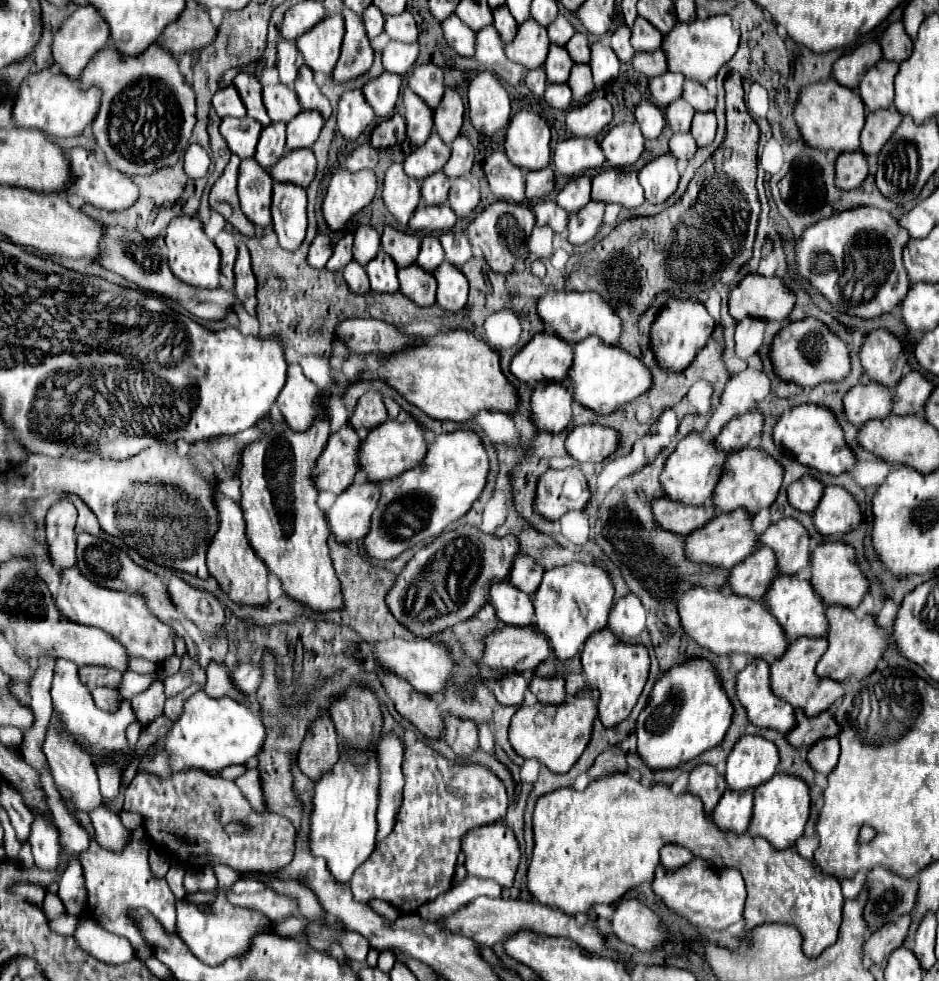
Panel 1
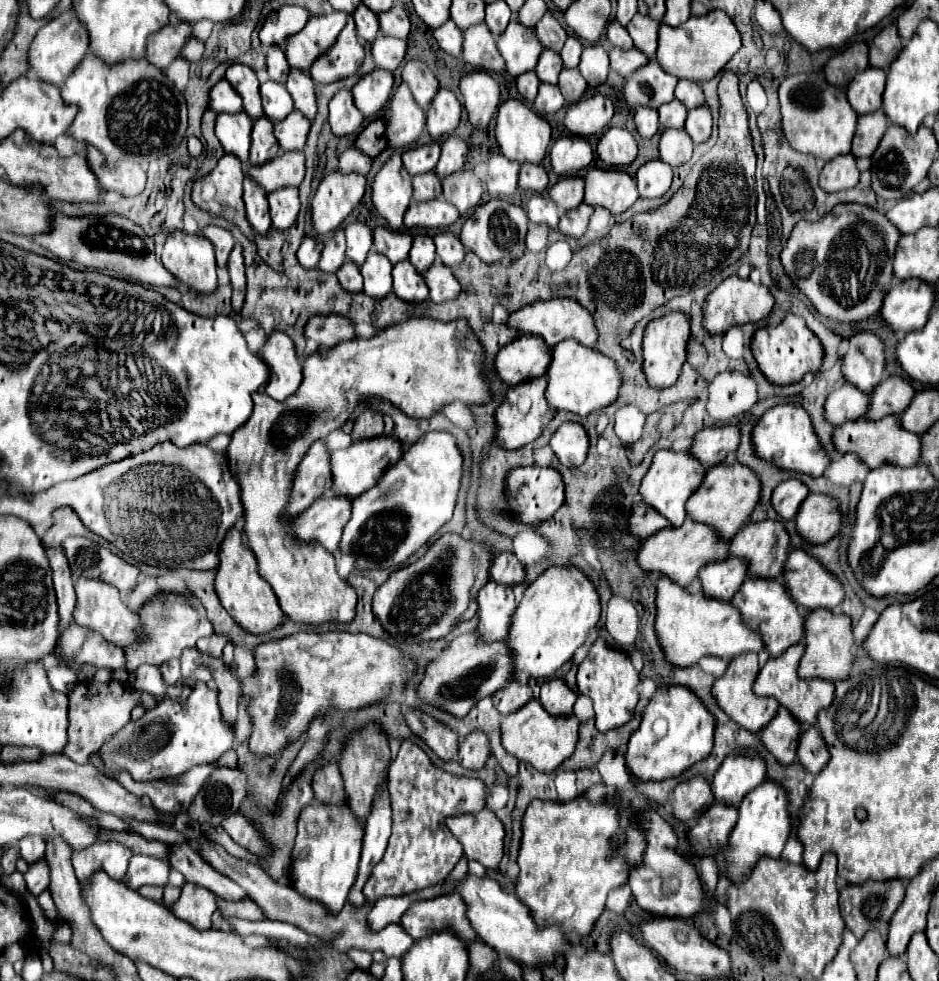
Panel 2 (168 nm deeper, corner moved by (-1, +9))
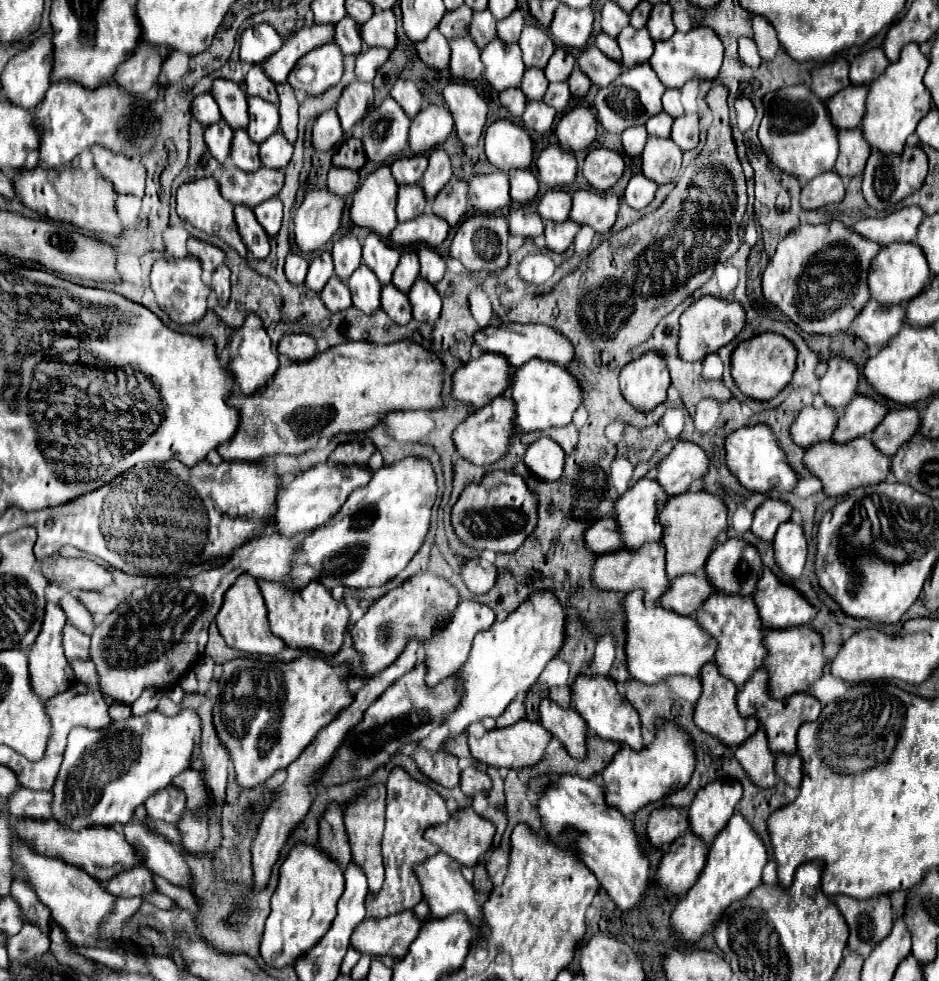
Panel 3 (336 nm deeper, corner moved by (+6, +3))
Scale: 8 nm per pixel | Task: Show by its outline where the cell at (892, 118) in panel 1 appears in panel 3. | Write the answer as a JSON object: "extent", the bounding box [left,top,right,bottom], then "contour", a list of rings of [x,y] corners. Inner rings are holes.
{"extent":[836,127,870,175],"contour":[[[860,127],[856,129],[844,129],[838,133],[840,139],[840,155],[836,161],[836,171],[844,175],[858,175],[864,171],[866,159],[870,155],[870,145],[864,139],[864,133]]]}

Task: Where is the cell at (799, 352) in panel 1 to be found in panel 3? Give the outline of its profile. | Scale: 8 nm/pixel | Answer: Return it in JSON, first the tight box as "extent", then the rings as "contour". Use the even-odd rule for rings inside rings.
{"extent":[732,333,798,401],"contour":[[[760,333],[748,341],[742,341],[734,349],[732,377],[744,395],[758,399],[758,401],[768,401],[768,399],[776,397],[792,381],[792,375],[796,371],[796,359],[798,359],[796,345],[792,341],[788,341],[784,335]]]}

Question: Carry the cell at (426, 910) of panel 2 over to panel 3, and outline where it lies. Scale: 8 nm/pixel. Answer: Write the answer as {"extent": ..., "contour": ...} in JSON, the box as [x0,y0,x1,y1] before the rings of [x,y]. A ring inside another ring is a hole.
{"extent":[350,911,424,957],"contour":[[[400,911],[400,913],[396,913],[392,917],[384,917],[384,919],[364,919],[352,933],[350,943],[358,951],[368,953],[368,955],[384,953],[384,955],[392,955],[392,957],[404,957],[410,943],[418,937],[422,923],[424,923],[424,919],[418,919],[414,911]]]}

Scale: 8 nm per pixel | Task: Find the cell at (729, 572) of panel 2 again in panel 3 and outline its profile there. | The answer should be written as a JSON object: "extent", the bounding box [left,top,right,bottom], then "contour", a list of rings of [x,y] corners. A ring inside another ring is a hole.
{"extent":[660,575,716,615],"contour":[[[680,575],[672,579],[668,593],[660,599],[660,605],[682,615],[694,615],[714,593],[716,587],[706,575]]]}

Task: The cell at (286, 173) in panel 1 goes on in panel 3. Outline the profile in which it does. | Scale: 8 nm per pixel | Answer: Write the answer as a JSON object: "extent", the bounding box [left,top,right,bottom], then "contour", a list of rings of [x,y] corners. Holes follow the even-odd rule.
{"extent":[220,163,284,207],"contour":[[[228,163],[220,177],[220,191],[224,199],[232,201],[234,205],[248,205],[256,207],[270,197],[276,197],[284,187],[284,169],[268,169],[260,167],[254,173],[246,173],[236,165]]]}

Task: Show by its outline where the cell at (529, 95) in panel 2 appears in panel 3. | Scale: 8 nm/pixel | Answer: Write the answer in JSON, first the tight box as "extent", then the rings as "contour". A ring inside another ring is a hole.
{"extent":[500,87,526,117],"contour":[[[518,87],[504,89],[500,93],[500,103],[510,111],[512,117],[522,117],[522,113],[526,109],[526,97],[524,97],[524,93]]]}

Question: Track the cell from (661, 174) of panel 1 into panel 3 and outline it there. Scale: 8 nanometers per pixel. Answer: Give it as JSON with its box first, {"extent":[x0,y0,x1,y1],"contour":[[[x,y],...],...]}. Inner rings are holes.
{"extent":[624,173,658,209],"contour":[[[636,173],[624,191],[624,201],[634,209],[644,209],[652,203],[656,189],[658,189],[656,181],[644,177],[642,173]]]}

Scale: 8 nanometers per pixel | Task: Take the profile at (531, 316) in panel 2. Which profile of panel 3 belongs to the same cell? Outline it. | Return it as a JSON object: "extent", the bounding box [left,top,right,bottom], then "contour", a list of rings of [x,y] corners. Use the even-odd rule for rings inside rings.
{"extent":[474,323,574,367],"contour":[[[506,323],[506,325],[488,325],[484,329],[480,329],[474,335],[474,343],[482,349],[482,351],[490,351],[490,353],[500,353],[504,357],[508,357],[512,367],[520,367],[524,363],[528,363],[532,357],[540,357],[546,361],[556,361],[558,365],[564,365],[570,361],[570,357],[574,357],[574,345],[568,337],[564,337],[560,331],[556,331],[550,325],[542,325],[542,323]]]}

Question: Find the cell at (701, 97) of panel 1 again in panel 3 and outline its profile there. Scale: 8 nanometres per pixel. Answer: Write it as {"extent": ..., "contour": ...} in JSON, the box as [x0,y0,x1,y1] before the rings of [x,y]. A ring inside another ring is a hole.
{"extent":[662,89,684,117],"contour":[[[666,89],[664,97],[662,97],[662,105],[664,105],[664,111],[668,111],[668,115],[672,115],[672,117],[684,115],[684,109],[680,103],[680,89]]]}

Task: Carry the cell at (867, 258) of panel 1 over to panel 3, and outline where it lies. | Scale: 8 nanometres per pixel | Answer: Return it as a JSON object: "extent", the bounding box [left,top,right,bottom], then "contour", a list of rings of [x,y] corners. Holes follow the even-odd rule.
{"extent":[764,219,880,333],"contour":[[[840,219],[820,225],[800,225],[778,243],[776,253],[764,271],[764,297],[806,333],[842,333],[870,299],[868,271],[880,249],[878,243],[858,235]]]}

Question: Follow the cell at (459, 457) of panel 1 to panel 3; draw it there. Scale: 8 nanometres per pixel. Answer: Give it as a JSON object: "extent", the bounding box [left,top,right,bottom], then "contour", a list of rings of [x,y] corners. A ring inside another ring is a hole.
{"extent":[288,457,438,589],"contour":[[[404,457],[394,465],[380,467],[368,485],[356,489],[348,497],[348,501],[332,517],[332,521],[314,529],[310,535],[304,537],[300,553],[292,563],[292,581],[288,583],[290,589],[302,589],[308,581],[320,581],[328,589],[336,585],[366,589],[366,587],[380,587],[386,581],[394,579],[424,545],[436,497],[438,497],[438,485],[434,465],[430,459]]]}

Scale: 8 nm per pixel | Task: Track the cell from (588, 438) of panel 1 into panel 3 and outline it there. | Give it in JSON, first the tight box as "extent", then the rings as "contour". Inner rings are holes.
{"extent":[524,437,566,481],"contour":[[[540,437],[528,447],[524,463],[540,479],[556,481],[564,471],[564,459],[566,453],[556,441],[552,441],[550,437]]]}

